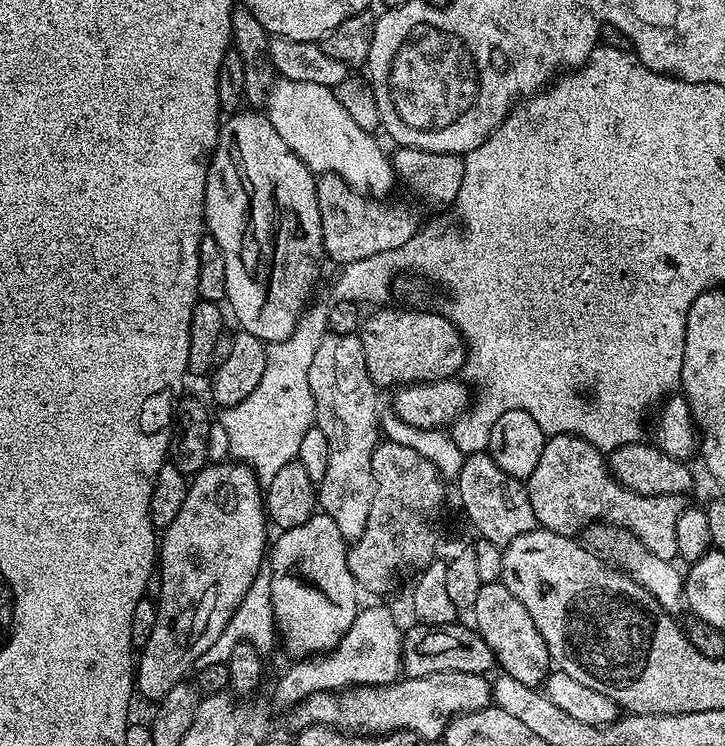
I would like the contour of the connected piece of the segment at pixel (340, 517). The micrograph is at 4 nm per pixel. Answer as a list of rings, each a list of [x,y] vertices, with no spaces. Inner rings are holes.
[[[326,334],[314,354],[314,362],[310,365],[310,394],[314,398],[316,419],[314,427],[322,432],[328,447],[326,474],[318,482],[318,508],[330,518],[334,518],[334,526],[338,526],[345,541],[357,540],[366,524],[366,514],[372,501],[372,455],[376,445],[382,440],[382,420],[376,417],[376,383],[366,370],[366,354],[362,350],[359,335],[334,336]]]

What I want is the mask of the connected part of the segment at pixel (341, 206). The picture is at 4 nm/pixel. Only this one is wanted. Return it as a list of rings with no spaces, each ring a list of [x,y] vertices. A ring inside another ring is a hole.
[[[329,172],[317,179],[316,197],[318,214],[322,214],[324,256],[337,266],[353,264],[370,258],[372,254],[382,254],[382,250],[398,250],[398,246],[406,246],[418,231],[415,218],[406,209],[379,204],[376,201],[379,199],[354,191],[345,180]]]

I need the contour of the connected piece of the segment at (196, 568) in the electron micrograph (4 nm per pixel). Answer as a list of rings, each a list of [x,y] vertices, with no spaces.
[[[212,462],[191,477],[182,510],[178,510],[178,518],[163,529],[158,544],[161,590],[159,599],[155,601],[154,630],[150,630],[150,638],[144,643],[134,668],[134,684],[139,695],[141,692],[153,702],[163,700],[164,695],[181,683],[187,677],[184,675],[188,671],[191,673],[203,655],[218,642],[236,608],[244,602],[251,583],[261,575],[260,563],[263,560],[265,563],[266,549],[270,544],[268,528],[270,524],[266,519],[262,488],[251,468],[233,466],[228,462]]]

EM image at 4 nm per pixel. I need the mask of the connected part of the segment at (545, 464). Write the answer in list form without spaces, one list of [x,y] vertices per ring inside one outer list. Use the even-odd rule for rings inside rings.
[[[547,437],[538,466],[534,466],[534,474],[528,476],[526,487],[539,527],[552,532],[576,534],[585,526],[605,520],[612,524],[608,526],[615,526],[635,537],[639,547],[650,554],[663,560],[677,559],[674,529],[678,526],[678,518],[684,513],[685,501],[678,496],[639,496],[626,490],[609,472],[605,453],[582,438]]]

